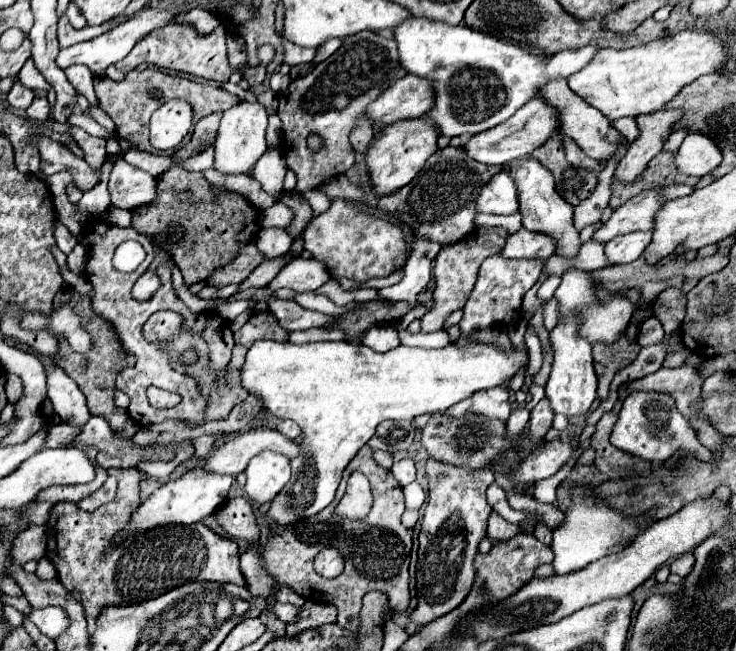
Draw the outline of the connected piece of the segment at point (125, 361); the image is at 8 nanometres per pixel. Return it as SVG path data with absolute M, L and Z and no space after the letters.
M62 289L62 293L58 293L58 297L54 297L54 309L58 309L58 305L72 305L72 309L78 313L78 317L82 317L82 329L88 329L88 333L94 337L94 349L90 349L90 353L74 353L74 349L70 349L70 345L66 345L66 341L58 341L58 353L50 355L50 361L60 367L70 379L76 381L76 385L80 387L80 391L84 393L86 401L88 401L88 411L90 415L100 415L106 417L106 421L110 423L110 427L114 431L122 431L126 421L129 419L128 413L124 409L116 409L114 407L114 391L116 391L116 375L124 369L124 367L132 367L134 365L134 357L124 357L120 353L120 341L114 335L110 323L106 323L102 317L96 317L88 297L78 295L74 289Z

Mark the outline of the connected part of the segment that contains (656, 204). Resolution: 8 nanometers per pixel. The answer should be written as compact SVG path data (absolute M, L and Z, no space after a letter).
M664 187L648 189L638 197L626 201L622 207L618 207L612 213L612 217L598 231L594 231L592 239L598 243L608 243L618 235L626 235L634 231L650 231L654 215L662 209L660 205L662 191Z

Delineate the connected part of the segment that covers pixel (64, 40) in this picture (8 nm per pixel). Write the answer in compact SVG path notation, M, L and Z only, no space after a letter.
M64 15L58 21L58 43L60 49L70 47L70 45L80 43L80 41L86 41L86 39L92 39L92 37L98 37L98 35L106 33L108 29L112 29L118 23L124 23L124 21L128 21L128 19L126 17L116 17L116 19L112 19L112 21L108 21L108 23L100 25L100 27L84 27L84 29L76 31L76 29L72 29L72 25L68 23L68 17Z

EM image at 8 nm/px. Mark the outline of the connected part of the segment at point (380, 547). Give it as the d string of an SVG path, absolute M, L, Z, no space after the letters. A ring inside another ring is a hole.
M364 445L358 455L352 459L352 463L344 471L344 481L352 471L362 471L368 475L370 485L372 485L372 495L374 495L374 505L370 515L360 521L360 523L348 523L346 519L334 515L334 507L340 501L336 499L318 515L310 519L296 521L294 525L288 525L286 529L280 531L278 523L272 523L274 529L268 533L268 541L264 547L264 561L266 569L270 575L274 575L280 583L290 585L296 593L300 593L308 601L320 601L320 603L332 603L338 607L338 625L342 629L358 629L360 621L360 607L362 607L362 597L368 591L384 591L390 597L390 605L396 613L404 613L410 605L410 575L408 575L408 565L410 565L410 551L412 551L412 529L404 527L400 517L404 513L404 493L400 483L394 479L390 469L380 467L372 459L372 449ZM324 547L336 547L342 551L346 559L346 569L340 577L336 579L324 579L314 573L312 561L316 553Z

